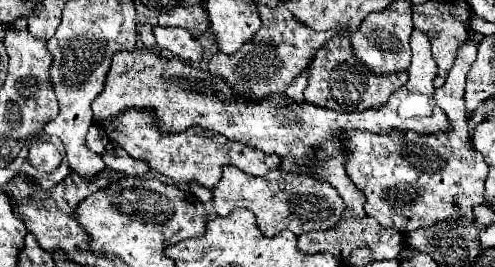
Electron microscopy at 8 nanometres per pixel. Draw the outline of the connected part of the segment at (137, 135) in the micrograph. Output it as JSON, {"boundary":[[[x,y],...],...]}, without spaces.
{"boundary":[[[126,110],[122,116],[110,118],[102,122],[102,128],[110,136],[112,142],[120,144],[130,156],[136,160],[144,160],[150,164],[152,170],[176,180],[176,182],[196,182],[204,188],[214,188],[218,180],[222,178],[222,168],[224,166],[236,166],[252,176],[264,176],[266,172],[278,168],[282,164],[280,156],[268,156],[262,150],[256,150],[246,144],[230,142],[222,134],[192,126],[184,132],[172,132],[164,134],[162,128],[158,126],[158,120],[150,110]]]}

